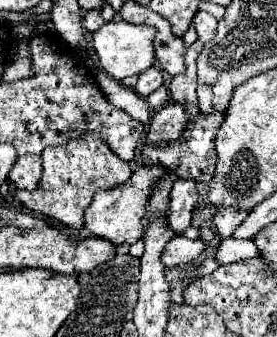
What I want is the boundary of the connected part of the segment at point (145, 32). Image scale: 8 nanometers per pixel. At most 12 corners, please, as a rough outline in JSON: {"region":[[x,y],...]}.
{"region":[[126,21],[94,31],[98,65],[116,81],[154,65],[156,31]]}

